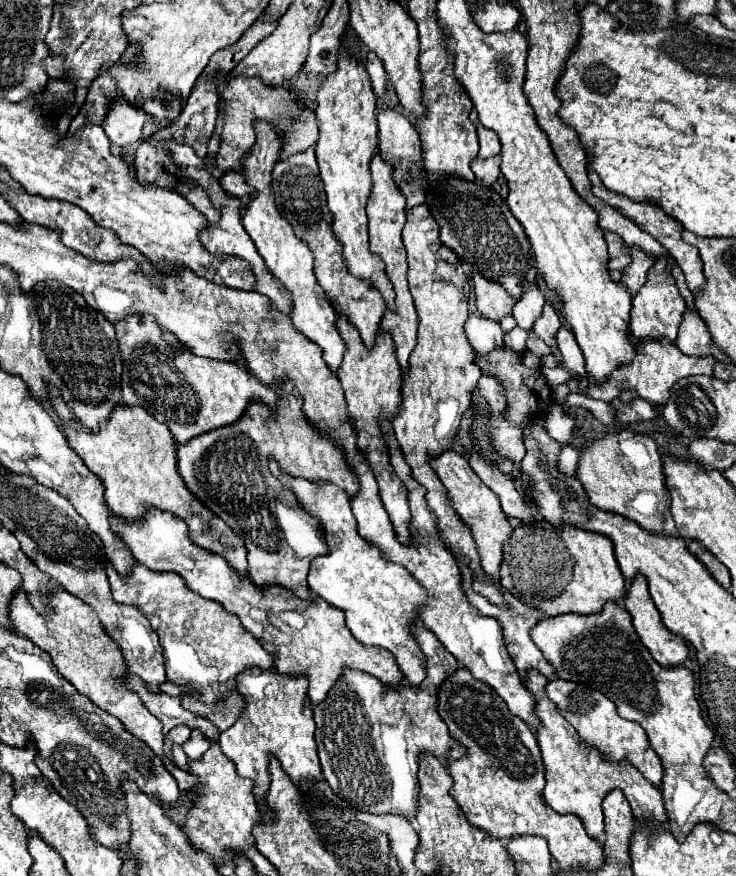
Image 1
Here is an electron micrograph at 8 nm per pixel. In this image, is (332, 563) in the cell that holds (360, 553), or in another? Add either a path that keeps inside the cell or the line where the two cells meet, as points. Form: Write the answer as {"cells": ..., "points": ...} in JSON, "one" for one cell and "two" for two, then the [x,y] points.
{"cells":"one","points":[[354,563]]}

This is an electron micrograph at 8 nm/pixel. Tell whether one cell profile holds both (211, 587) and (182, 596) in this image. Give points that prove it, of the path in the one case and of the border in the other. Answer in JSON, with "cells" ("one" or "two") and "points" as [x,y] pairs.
{"cells":"two","points":[[139,563],[147,566],[149,570],[179,574],[191,590],[198,592],[203,598],[220,602],[225,610],[236,614],[246,630]]}

